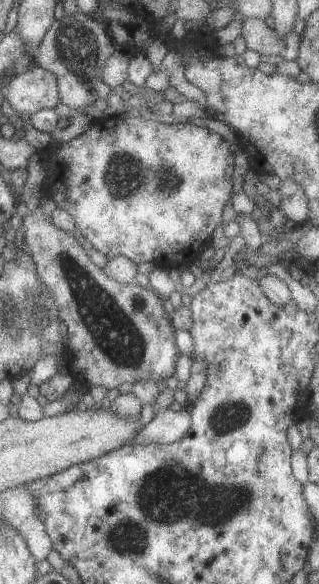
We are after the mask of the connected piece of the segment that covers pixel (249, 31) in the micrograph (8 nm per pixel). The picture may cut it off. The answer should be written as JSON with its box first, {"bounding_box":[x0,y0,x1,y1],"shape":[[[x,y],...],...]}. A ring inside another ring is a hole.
{"bounding_box":[241,18,284,55],"shape":[[[245,18],[241,37],[247,49],[259,55],[282,55],[284,40],[260,18]]]}

